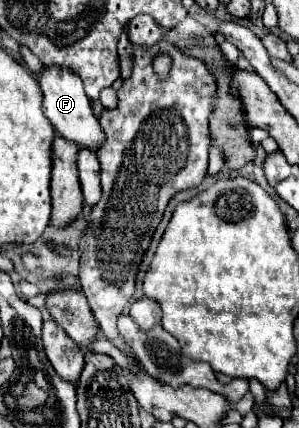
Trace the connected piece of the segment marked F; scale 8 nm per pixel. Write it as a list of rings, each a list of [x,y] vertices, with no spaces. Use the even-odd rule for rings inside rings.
[[[44,65],[42,71],[36,75],[36,81],[38,81],[38,85],[42,89],[42,97],[44,97],[42,111],[50,119],[50,123],[54,125],[58,135],[66,137],[68,141],[74,141],[80,147],[90,147],[90,149],[94,149],[96,145],[102,143],[104,133],[100,129],[98,119],[92,113],[90,99],[86,97],[84,87],[82,87],[82,79],[74,71],[70,71],[68,67]]]

